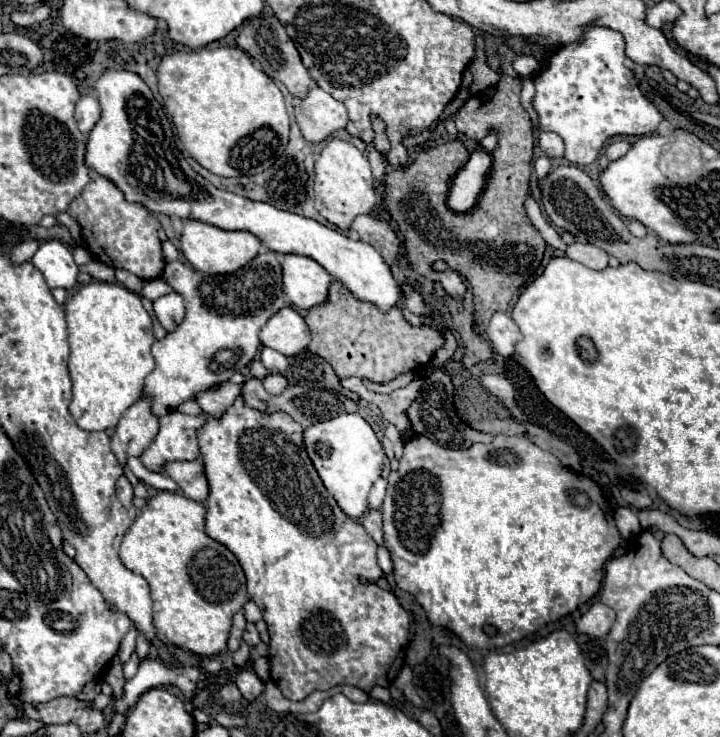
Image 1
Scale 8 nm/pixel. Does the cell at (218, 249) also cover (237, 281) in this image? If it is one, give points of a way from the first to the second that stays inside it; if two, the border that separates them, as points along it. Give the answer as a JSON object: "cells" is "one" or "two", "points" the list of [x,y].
{"cells":"two","points":[[182,258],[186,264],[191,265],[198,272],[207,275],[231,274],[243,268],[248,262],[251,262],[259,254],[259,251],[264,248]]}

